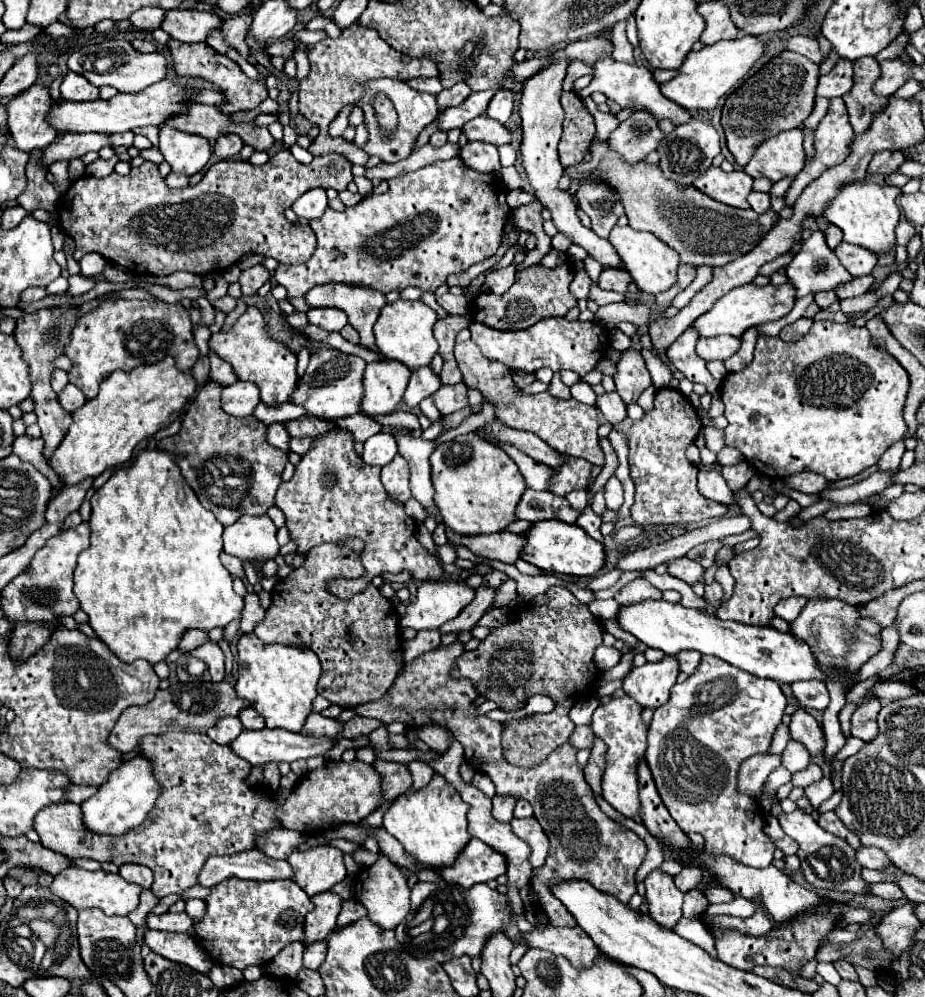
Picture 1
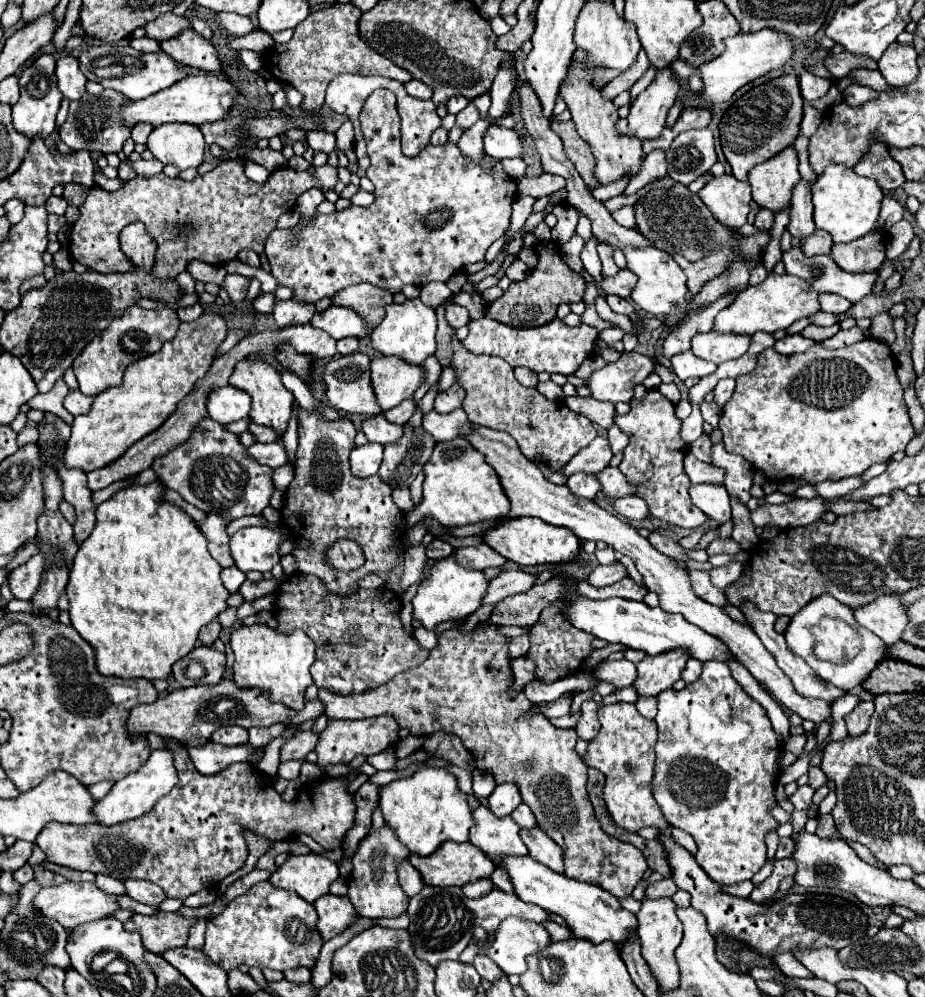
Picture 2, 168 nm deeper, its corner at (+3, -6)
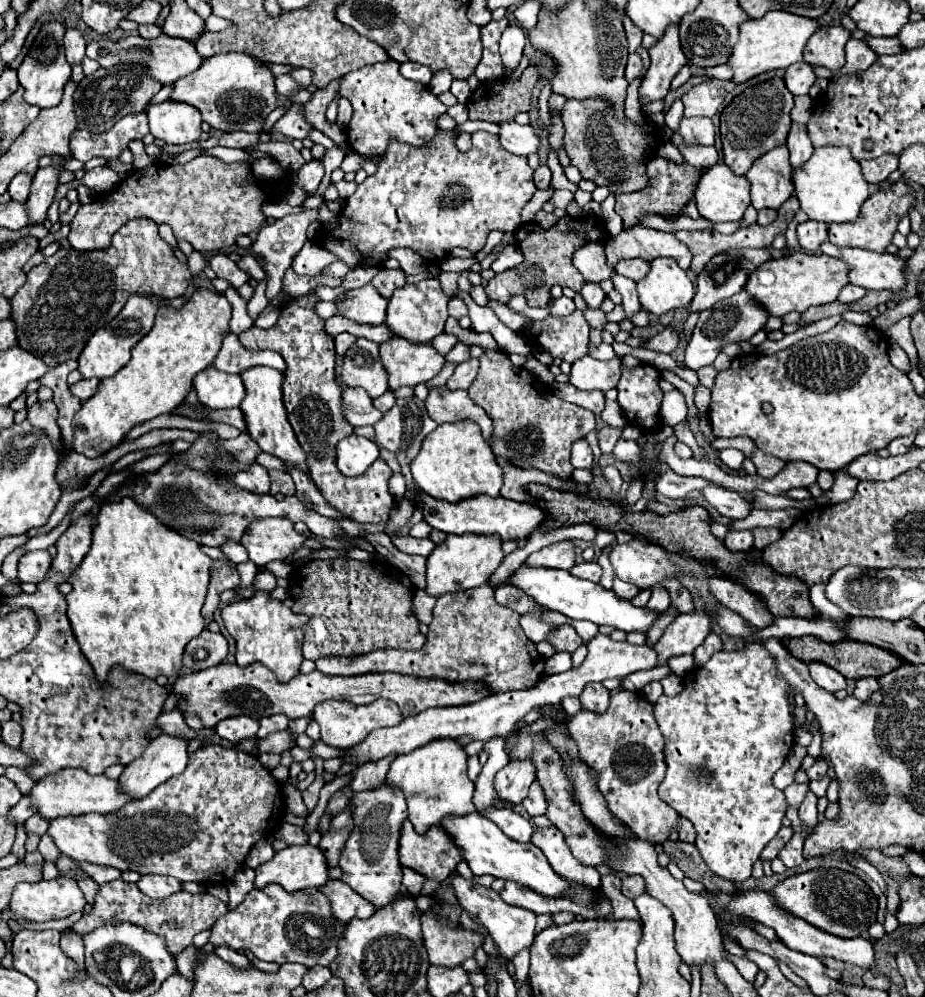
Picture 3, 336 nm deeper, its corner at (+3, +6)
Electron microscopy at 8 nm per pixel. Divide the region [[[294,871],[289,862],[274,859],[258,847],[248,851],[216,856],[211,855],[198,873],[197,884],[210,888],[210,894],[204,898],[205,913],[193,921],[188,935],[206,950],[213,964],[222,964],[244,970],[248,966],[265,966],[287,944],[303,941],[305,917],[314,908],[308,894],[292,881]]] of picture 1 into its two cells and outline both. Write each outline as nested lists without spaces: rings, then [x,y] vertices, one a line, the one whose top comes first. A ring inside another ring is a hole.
[[[254,847],[231,855],[209,856],[203,863],[202,871],[198,873],[197,884],[210,888],[231,876],[255,882],[290,881],[293,874],[289,862],[274,859],[258,847]]]
[[[234,876],[210,887],[210,894],[204,898],[205,913],[200,919],[193,921],[188,935],[194,938],[198,945],[206,950],[213,964],[222,964],[244,970],[248,966],[265,966],[287,944],[303,941],[305,917],[314,908],[308,894],[293,882],[286,880],[272,880],[269,882],[255,882],[254,880],[238,879]]]

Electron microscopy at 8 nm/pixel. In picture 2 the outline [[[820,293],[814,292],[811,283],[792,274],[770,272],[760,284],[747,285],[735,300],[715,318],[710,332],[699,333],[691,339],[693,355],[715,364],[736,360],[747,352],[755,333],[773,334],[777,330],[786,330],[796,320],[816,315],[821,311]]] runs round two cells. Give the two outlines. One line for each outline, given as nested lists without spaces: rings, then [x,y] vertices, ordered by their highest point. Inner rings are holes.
[[[770,272],[766,280],[760,284],[747,285],[741,290],[735,300],[715,318],[712,331],[720,333],[735,333],[753,336],[764,332],[773,334],[777,330],[786,330],[796,320],[816,315],[821,311],[820,293],[814,292],[811,283],[804,278],[792,274],[776,274]]]
[[[704,332],[691,339],[693,355],[715,364],[736,360],[747,352],[753,336],[735,333]]]

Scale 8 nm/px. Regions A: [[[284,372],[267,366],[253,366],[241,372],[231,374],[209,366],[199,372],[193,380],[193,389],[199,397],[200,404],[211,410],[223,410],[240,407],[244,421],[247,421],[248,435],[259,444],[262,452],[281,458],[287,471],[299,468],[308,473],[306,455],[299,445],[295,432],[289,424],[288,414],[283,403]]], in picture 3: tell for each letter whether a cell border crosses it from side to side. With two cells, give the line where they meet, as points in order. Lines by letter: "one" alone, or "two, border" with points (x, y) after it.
A: two, border (240, 374), (245, 390), (245, 394), (239, 404), (240, 406)

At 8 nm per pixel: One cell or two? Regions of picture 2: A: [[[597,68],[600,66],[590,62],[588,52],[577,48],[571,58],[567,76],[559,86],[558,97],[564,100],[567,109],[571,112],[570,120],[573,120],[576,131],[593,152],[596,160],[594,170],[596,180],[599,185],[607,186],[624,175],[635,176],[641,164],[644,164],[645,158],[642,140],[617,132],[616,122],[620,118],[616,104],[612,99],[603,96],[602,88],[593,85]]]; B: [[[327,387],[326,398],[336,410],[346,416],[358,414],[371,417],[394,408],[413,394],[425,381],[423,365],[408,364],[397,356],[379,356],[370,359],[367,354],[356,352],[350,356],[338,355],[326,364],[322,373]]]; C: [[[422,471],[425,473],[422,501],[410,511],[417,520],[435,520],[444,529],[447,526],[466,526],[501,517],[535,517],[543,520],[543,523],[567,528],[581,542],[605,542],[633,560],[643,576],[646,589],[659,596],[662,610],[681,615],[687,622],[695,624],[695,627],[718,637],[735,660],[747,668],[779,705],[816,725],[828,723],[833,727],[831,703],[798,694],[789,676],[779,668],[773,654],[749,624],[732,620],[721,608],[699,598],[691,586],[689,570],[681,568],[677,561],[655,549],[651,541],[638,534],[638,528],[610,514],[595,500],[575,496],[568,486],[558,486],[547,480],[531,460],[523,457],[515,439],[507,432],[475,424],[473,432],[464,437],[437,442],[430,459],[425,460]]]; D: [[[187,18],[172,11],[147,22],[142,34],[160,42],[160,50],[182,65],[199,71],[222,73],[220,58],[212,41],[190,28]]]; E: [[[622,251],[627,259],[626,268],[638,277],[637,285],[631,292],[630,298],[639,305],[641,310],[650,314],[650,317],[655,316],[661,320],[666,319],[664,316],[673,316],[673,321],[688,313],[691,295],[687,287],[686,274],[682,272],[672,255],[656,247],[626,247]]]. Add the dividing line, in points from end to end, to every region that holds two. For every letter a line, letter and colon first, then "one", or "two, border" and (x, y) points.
A: one
B: two, border (371, 360), (369, 362), (371, 386), (378, 406), (382, 411)
C: two, border (464, 437), (494, 470), (509, 504), (508, 516)
D: two, border (189, 27), (185, 27), (173, 37), (160, 42)
E: one

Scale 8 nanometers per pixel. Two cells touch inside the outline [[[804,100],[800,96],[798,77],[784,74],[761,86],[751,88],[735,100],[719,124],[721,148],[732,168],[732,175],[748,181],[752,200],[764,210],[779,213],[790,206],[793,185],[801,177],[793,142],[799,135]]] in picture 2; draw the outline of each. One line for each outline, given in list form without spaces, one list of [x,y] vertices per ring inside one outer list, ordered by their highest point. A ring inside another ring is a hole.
[[[794,73],[784,74],[766,84],[755,86],[733,102],[721,118],[718,128],[723,154],[737,180],[748,181],[749,171],[753,167],[770,160],[793,145],[795,138],[800,134],[803,103],[798,77]]]
[[[788,146],[749,171],[752,200],[764,210],[779,213],[790,206],[793,185],[801,177],[799,160],[793,146]]]

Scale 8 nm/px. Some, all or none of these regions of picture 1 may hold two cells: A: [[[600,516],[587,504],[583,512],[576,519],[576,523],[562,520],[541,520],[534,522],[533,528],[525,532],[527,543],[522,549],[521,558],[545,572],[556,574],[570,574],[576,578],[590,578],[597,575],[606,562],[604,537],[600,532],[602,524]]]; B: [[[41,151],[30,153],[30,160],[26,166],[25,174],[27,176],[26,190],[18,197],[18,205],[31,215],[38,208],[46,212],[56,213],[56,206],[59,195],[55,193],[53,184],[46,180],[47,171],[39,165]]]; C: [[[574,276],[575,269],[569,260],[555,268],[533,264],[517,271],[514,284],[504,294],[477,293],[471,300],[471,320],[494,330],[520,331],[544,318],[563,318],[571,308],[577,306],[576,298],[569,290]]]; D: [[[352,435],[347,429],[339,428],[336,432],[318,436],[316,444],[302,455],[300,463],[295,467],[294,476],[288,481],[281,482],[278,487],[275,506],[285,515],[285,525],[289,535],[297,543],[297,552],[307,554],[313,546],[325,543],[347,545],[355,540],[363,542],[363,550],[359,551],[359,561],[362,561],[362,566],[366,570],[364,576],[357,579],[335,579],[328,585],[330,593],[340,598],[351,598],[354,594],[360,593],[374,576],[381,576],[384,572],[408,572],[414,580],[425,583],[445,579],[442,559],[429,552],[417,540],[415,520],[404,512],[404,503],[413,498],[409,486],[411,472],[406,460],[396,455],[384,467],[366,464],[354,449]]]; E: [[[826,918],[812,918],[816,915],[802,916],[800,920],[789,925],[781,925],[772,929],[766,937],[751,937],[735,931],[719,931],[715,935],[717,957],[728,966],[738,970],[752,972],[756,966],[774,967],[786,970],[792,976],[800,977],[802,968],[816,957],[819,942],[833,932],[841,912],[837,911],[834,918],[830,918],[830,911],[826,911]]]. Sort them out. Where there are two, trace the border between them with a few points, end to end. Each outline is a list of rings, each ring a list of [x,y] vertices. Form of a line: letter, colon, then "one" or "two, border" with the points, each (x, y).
A: two, border (575, 524), (589, 534), (602, 542)
B: one
C: one
D: two, border (382, 467), (380, 470), (380, 481), (385, 494), (403, 504)
E: one

